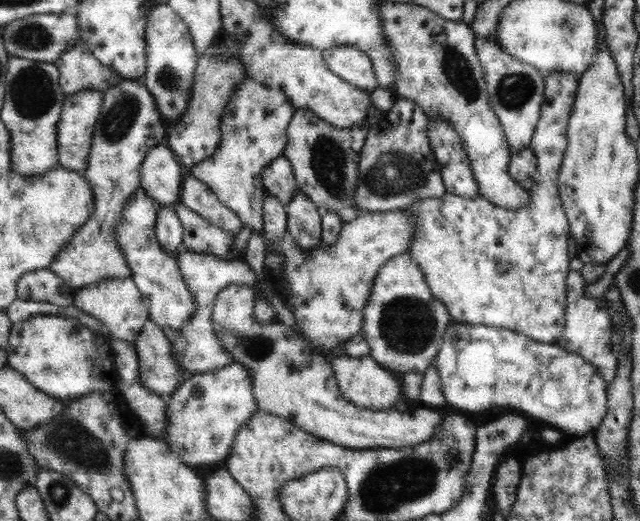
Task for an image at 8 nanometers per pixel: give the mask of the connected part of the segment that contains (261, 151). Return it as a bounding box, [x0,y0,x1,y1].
[186,74,295,236]

